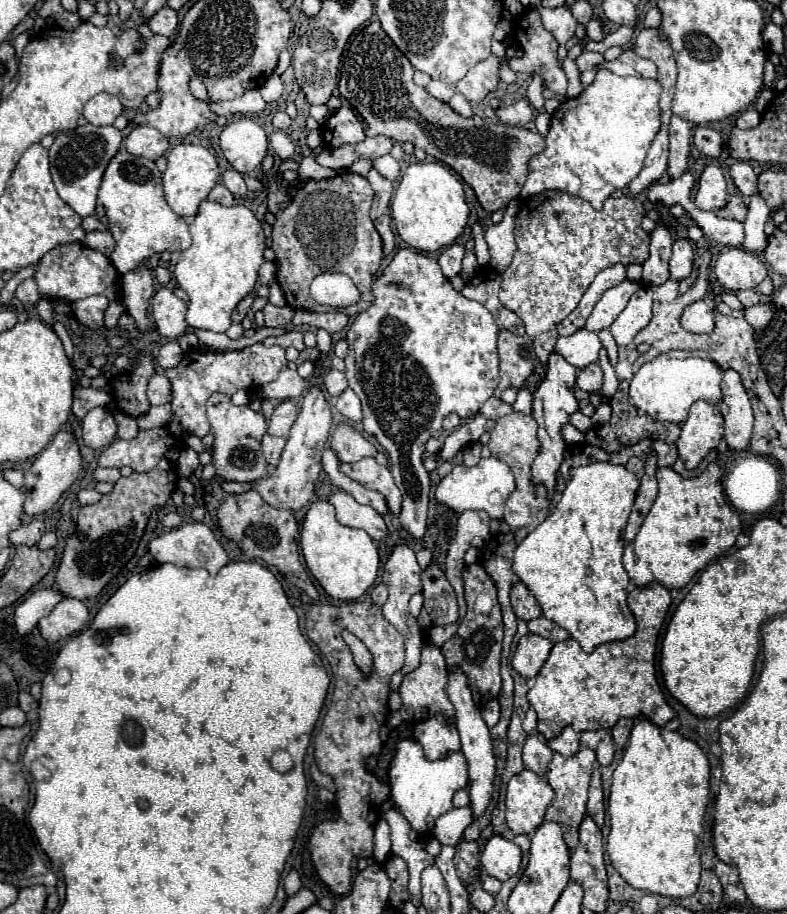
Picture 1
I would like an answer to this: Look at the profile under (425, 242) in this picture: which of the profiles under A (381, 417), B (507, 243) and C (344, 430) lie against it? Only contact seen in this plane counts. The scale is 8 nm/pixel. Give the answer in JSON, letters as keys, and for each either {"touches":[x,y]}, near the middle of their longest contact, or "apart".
{"A":{"touches":[419,252]},"B":"apart","C":"apart"}

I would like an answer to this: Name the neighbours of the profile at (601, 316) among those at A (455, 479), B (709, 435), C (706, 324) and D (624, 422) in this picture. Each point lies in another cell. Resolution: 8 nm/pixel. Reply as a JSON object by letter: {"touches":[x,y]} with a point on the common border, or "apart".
{"A":"apart","B":"apart","C":"apart","D":"apart"}

